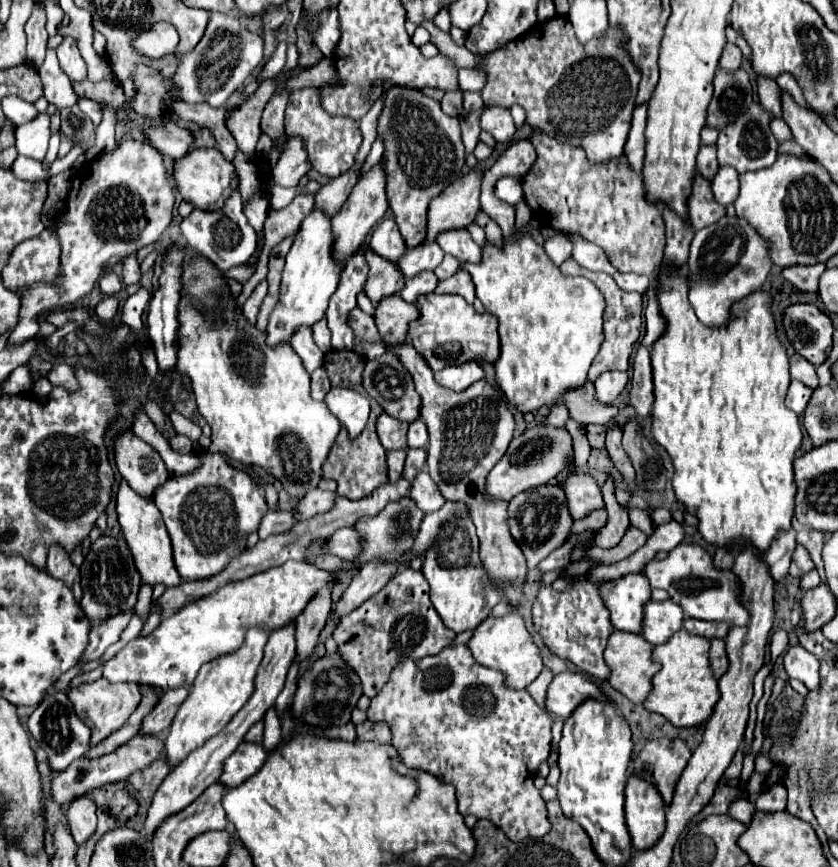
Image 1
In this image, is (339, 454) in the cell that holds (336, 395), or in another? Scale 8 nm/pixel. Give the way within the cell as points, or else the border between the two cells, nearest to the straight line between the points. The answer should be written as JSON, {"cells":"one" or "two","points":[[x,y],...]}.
{"cells":"two","points":[[341,426],[346,428],[348,437],[351,440],[356,440],[366,428],[369,419],[371,411],[369,398]]}

